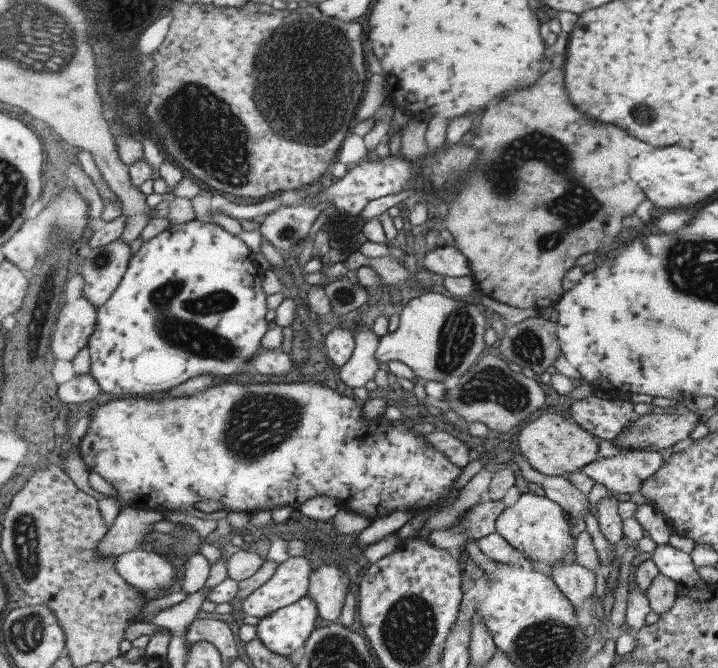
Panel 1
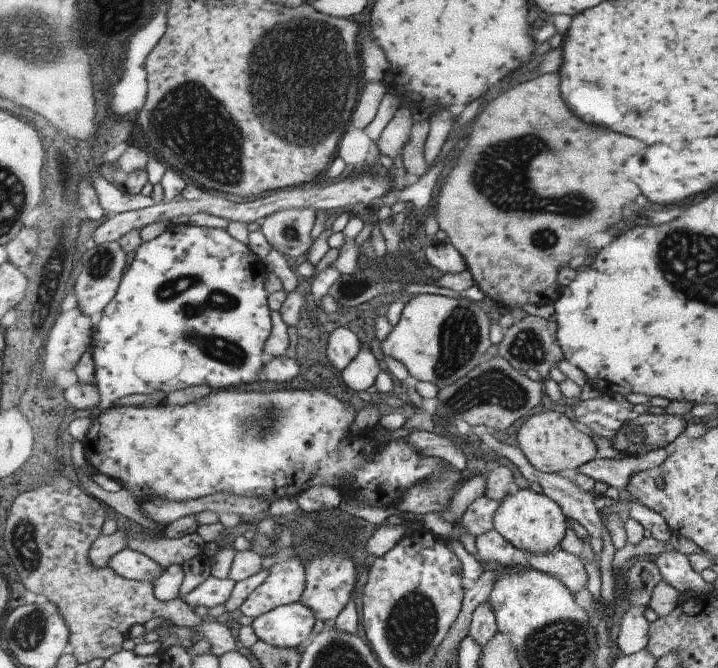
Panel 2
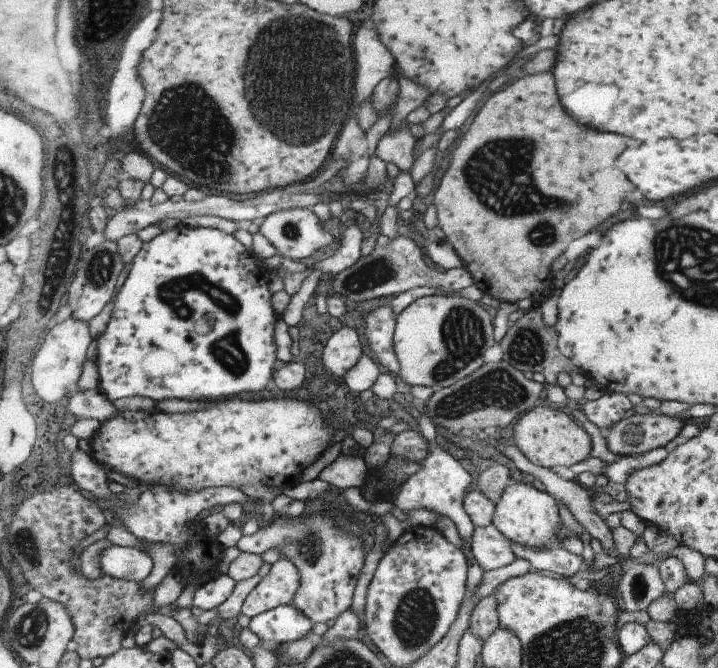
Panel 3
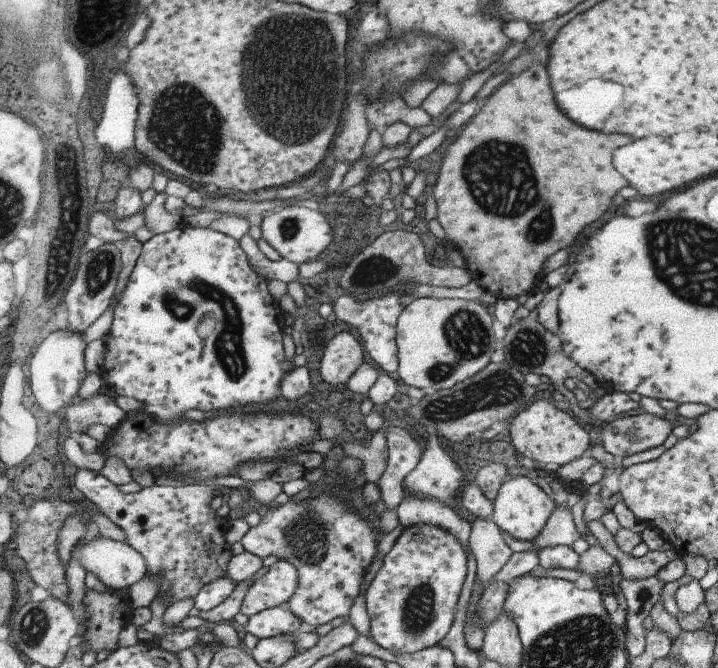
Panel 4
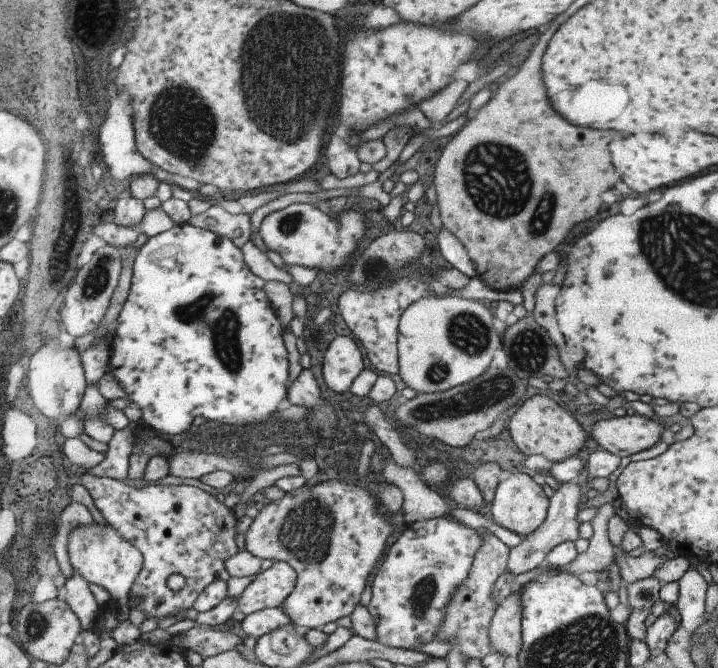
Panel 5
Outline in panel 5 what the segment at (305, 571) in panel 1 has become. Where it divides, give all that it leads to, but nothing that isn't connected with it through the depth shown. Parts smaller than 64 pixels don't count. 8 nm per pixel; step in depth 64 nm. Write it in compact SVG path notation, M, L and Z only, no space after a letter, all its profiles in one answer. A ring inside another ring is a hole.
M284 561L274 562L267 569L259 572L253 581L245 588L239 600L239 610L245 616L253 615L255 612L266 610L267 608L281 607L285 600L292 595L297 585L297 572L291 565Z

